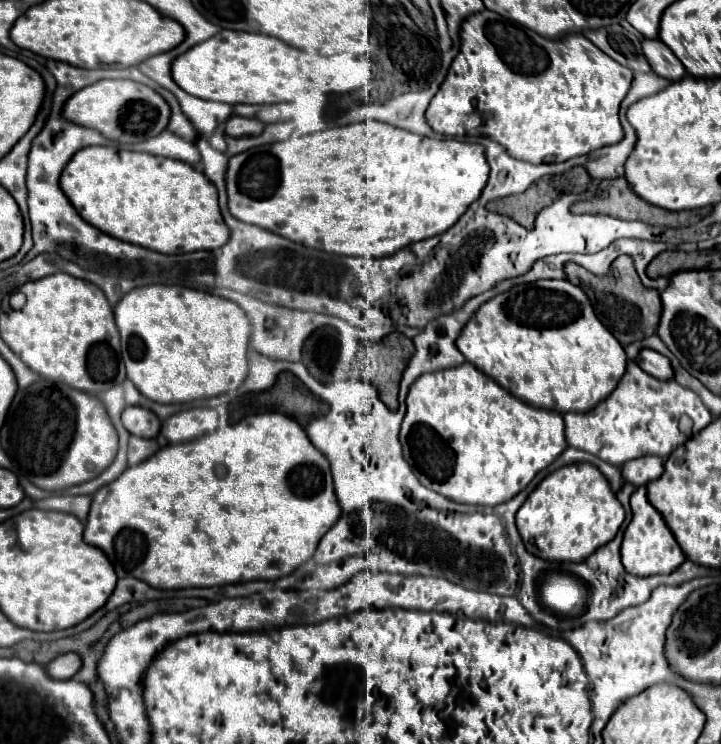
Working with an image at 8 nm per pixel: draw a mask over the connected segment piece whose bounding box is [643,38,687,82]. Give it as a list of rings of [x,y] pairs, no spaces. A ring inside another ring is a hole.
[[[659,38],[643,40],[643,54],[647,56],[647,60],[649,60],[649,64],[657,76],[663,76],[663,78],[673,82],[673,80],[679,80],[687,74],[685,66],[679,62],[679,58]]]

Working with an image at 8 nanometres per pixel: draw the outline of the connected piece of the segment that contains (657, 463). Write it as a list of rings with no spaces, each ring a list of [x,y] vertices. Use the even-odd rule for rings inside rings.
[[[641,456],[621,466],[623,478],[635,486],[645,486],[647,482],[661,476],[661,472],[663,472],[663,460],[659,456]]]

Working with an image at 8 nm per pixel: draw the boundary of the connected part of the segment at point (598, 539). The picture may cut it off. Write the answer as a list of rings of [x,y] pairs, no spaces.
[[[569,464],[569,466],[563,466],[563,468],[555,470],[553,474],[549,474],[529,494],[529,498],[523,502],[523,506],[519,508],[515,518],[517,518],[519,534],[529,552],[533,552],[535,556],[545,558],[549,562],[581,562],[581,560],[585,560],[585,556],[593,554],[597,550],[597,546],[613,540],[619,526],[623,524],[625,512],[623,512],[623,506],[619,504],[619,500],[615,498],[615,492],[611,490],[609,482],[593,464]]]

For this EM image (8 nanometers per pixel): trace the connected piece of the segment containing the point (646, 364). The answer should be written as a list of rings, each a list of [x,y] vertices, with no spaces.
[[[643,348],[639,352],[637,364],[639,364],[641,370],[645,370],[649,376],[653,376],[657,380],[671,380],[673,378],[673,370],[671,370],[669,358],[665,358],[663,354],[659,354],[655,350]]]

